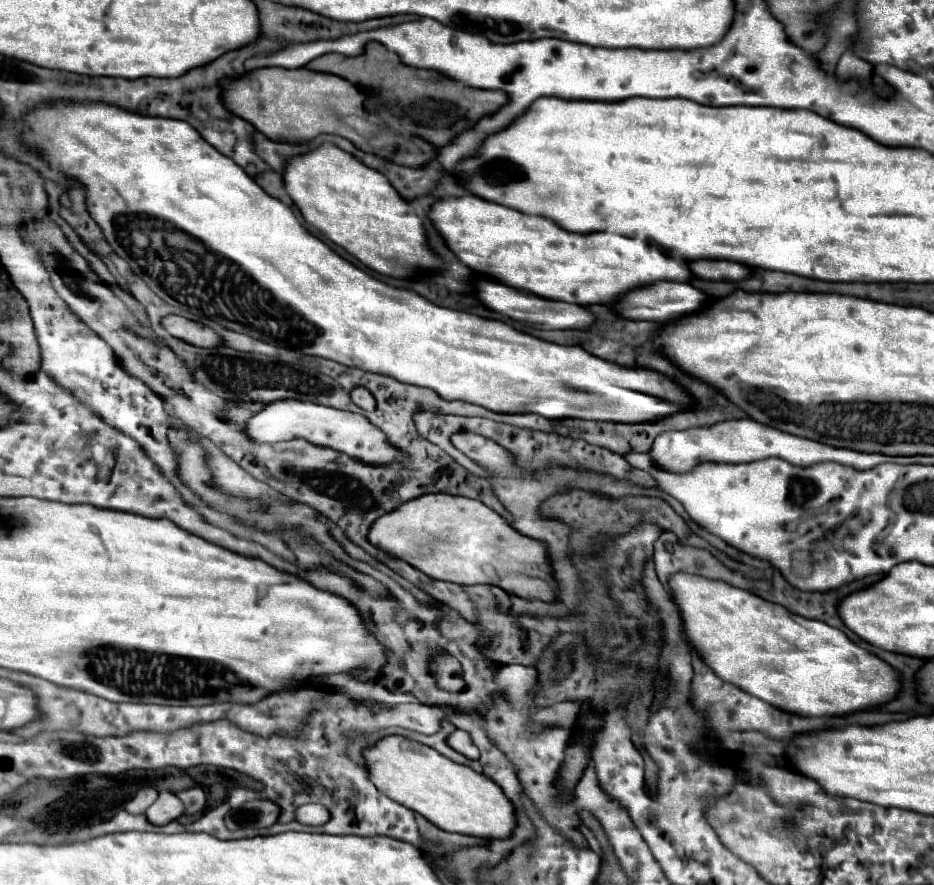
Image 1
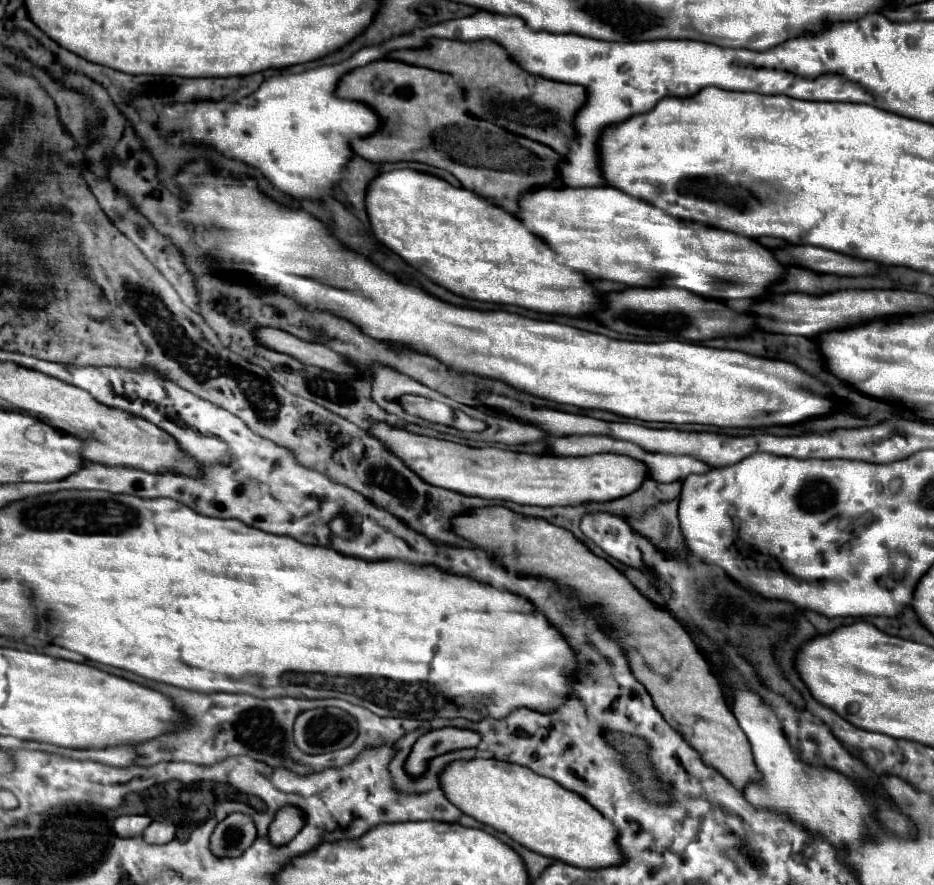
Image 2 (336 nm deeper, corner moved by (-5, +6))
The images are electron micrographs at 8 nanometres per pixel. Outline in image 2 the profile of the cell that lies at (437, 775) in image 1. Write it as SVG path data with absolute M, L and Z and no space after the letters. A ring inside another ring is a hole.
M482 758L454 760L440 772L438 780L442 792L450 802L456 804L458 810L462 810L466 816L472 816L474 820L486 826L492 826L498 832L504 832L514 842L522 844L532 852L582 868L604 868L622 862L622 854L618 852L616 844L616 828L604 816L600 816L600 812L596 812L590 804L586 804L586 800L580 800L578 794L562 788L558 782L544 778L524 766Z

